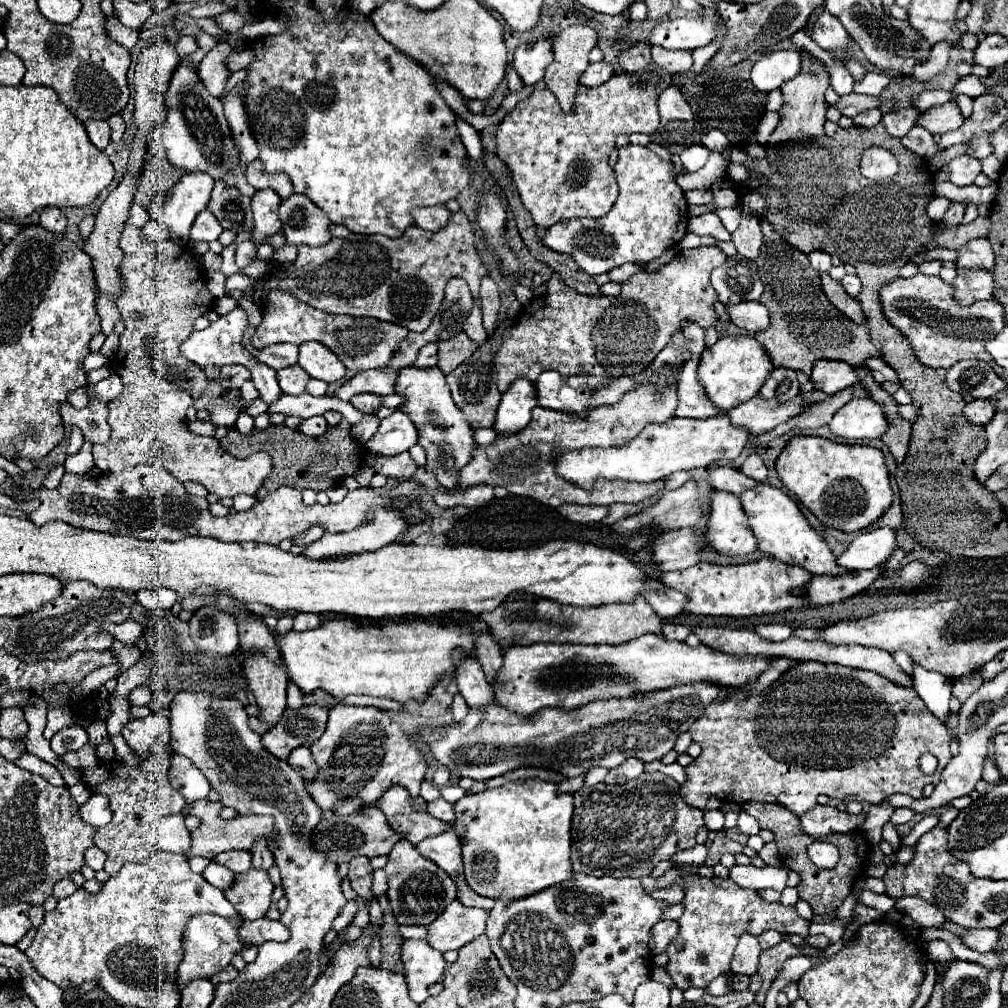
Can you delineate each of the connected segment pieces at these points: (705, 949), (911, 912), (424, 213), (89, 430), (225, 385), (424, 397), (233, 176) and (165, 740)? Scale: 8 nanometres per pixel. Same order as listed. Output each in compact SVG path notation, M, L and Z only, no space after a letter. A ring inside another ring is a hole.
M672 867L664 875L656 879L656 889L670 887L682 879L684 885L684 899L682 907L684 913L678 919L678 935L670 941L666 953L670 957L666 965L666 973L672 977L674 985L678 989L690 989L690 987L702 987L706 989L710 981L714 981L718 975L730 971L730 961L736 949L736 943L740 935L760 935L762 931L774 929L782 935L794 933L800 937L806 937L806 925L810 927L810 921L802 919L796 911L796 907L786 907L782 903L766 903L758 891L742 889L732 879L706 879L696 873Z
M900 897L896 901L896 909L922 927L940 927L946 921L932 903L926 903L920 897Z
M444 205L434 207L418 207L412 211L412 219L416 227L422 227L426 231L438 231L448 223L450 211L446 211Z
M90 397L88 405L80 411L76 411L70 403L62 403L58 409L62 413L64 423L66 425L78 425L84 439L90 441L92 445L96 445L96 443L102 445L110 439L110 425L106 421L108 419L108 407L100 399Z
M226 365L220 369L220 387L224 391L240 389L246 381L250 381L250 371L242 365Z
M404 367L400 369L400 375L396 379L396 393L404 395L408 403L404 405L404 413L410 415L418 429L418 445L426 451L426 469L436 475L436 479L446 487L448 491L454 491L458 487L458 475L460 469L470 463L472 451L476 447L474 443L474 431L470 423L466 423L466 417L462 411L454 405L450 397L450 389L446 387L442 371L438 367L434 369L416 369L416 367Z
M180 65L174 71L168 97L166 97L168 117L162 123L162 141L168 151L168 159L184 169L186 173L202 171L222 179L228 187L238 187L242 195L252 197L256 190L246 183L246 167L238 163L238 147L234 147L234 139L230 139L230 127L222 111L222 103L216 97L210 97L206 87L196 75L196 69L188 65Z
M150 713L148 717L130 721L122 735L130 749L138 753L150 751L152 745L168 745L170 743L170 717L164 713Z

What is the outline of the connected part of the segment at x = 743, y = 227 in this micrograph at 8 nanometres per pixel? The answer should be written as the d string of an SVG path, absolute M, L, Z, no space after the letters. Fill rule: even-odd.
M744 213L738 229L732 233L732 243L736 245L736 251L744 255L746 259L756 259L762 247L762 231L758 217Z

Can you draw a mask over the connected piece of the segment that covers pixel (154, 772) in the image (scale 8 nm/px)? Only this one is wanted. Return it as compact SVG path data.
M86 743L82 749L74 753L60 755L60 761L78 773L80 783L88 785L92 793L106 795L112 801L112 813L114 813L112 821L104 827L98 827L94 833L94 845L102 849L108 857L104 863L104 871L108 875L116 875L124 863L142 863L153 850L160 851L156 843L156 823L160 821L160 817L180 813L184 809L186 799L168 781L170 757L172 751L164 751L160 755L150 755L148 759L132 767L120 761L104 763L102 759L96 757L96 745L92 743Z

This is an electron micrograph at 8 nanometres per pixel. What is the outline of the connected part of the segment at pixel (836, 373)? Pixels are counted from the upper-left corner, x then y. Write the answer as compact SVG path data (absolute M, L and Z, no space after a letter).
M820 359L818 363L814 363L810 379L814 381L814 389L824 391L828 395L834 395L858 383L858 375L852 365L828 359Z

